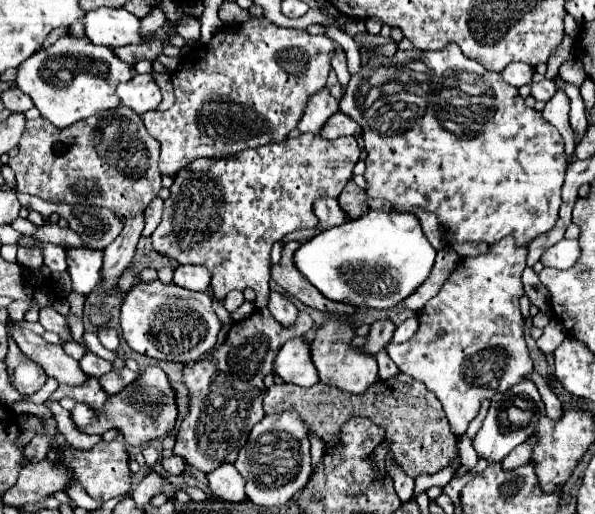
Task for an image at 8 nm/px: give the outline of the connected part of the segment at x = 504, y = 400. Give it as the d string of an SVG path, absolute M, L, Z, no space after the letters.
M524 380L512 386L512 390L508 392L496 392L490 400L490 410L484 418L482 430L474 438L474 450L478 452L478 456L484 456L488 462L502 462L502 458L506 458L510 450L514 450L518 444L522 444L528 436L534 434L536 424L544 414L546 414L544 402L532 380Z

